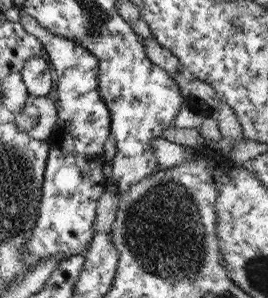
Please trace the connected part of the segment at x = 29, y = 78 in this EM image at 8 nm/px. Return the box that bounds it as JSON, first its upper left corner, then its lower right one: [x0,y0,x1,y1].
[20,54,55,96]

